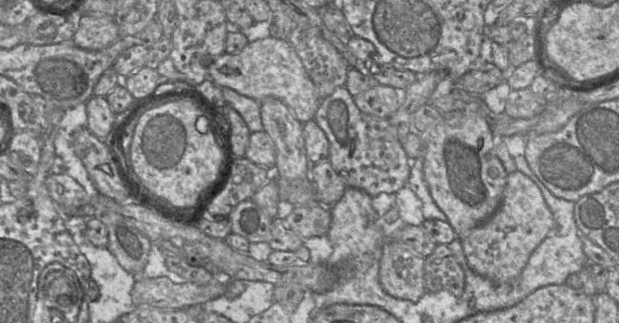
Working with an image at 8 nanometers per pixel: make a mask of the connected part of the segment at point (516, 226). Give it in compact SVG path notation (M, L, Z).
M509 173L503 198L496 212L484 223L460 235L469 266L496 284L515 282L530 255L555 227L554 217L539 187L524 173Z

